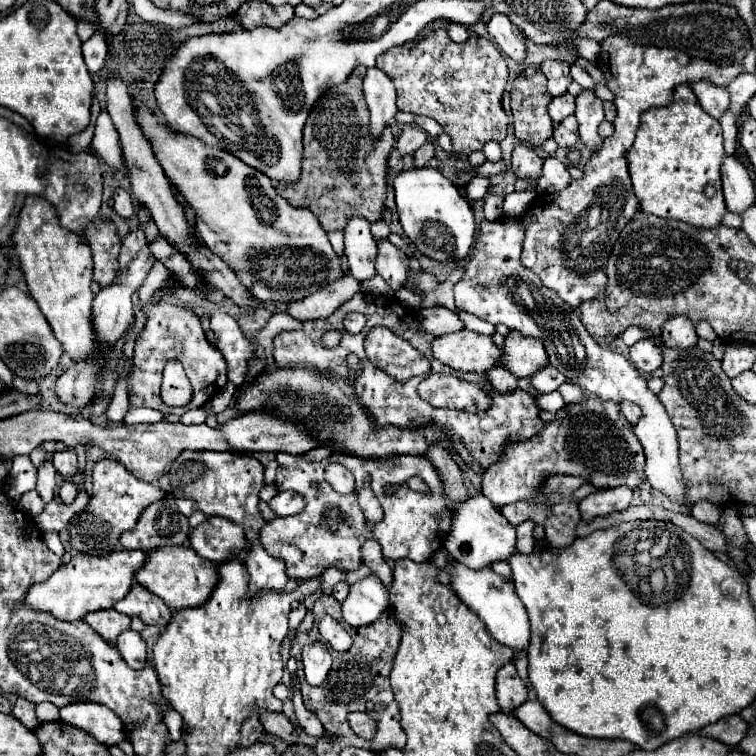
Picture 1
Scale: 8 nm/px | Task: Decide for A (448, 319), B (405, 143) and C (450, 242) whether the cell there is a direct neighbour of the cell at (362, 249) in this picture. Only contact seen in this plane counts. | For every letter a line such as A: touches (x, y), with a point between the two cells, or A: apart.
A: apart
B: apart
C: apart

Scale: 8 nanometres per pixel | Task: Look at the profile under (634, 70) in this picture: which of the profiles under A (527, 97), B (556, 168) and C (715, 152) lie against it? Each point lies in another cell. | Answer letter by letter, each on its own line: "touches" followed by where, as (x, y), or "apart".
A: apart
B: touches (560, 190)
C: touches (634, 138)

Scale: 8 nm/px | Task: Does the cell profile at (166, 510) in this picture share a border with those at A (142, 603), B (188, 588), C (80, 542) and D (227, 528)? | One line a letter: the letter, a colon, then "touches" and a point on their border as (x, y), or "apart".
A: apart
B: touches (166, 546)
C: touches (138, 518)
D: touches (188, 536)

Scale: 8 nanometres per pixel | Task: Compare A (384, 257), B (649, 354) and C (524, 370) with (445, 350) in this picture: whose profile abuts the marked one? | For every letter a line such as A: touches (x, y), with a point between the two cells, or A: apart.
A: apart
B: apart
C: touches (499, 356)

